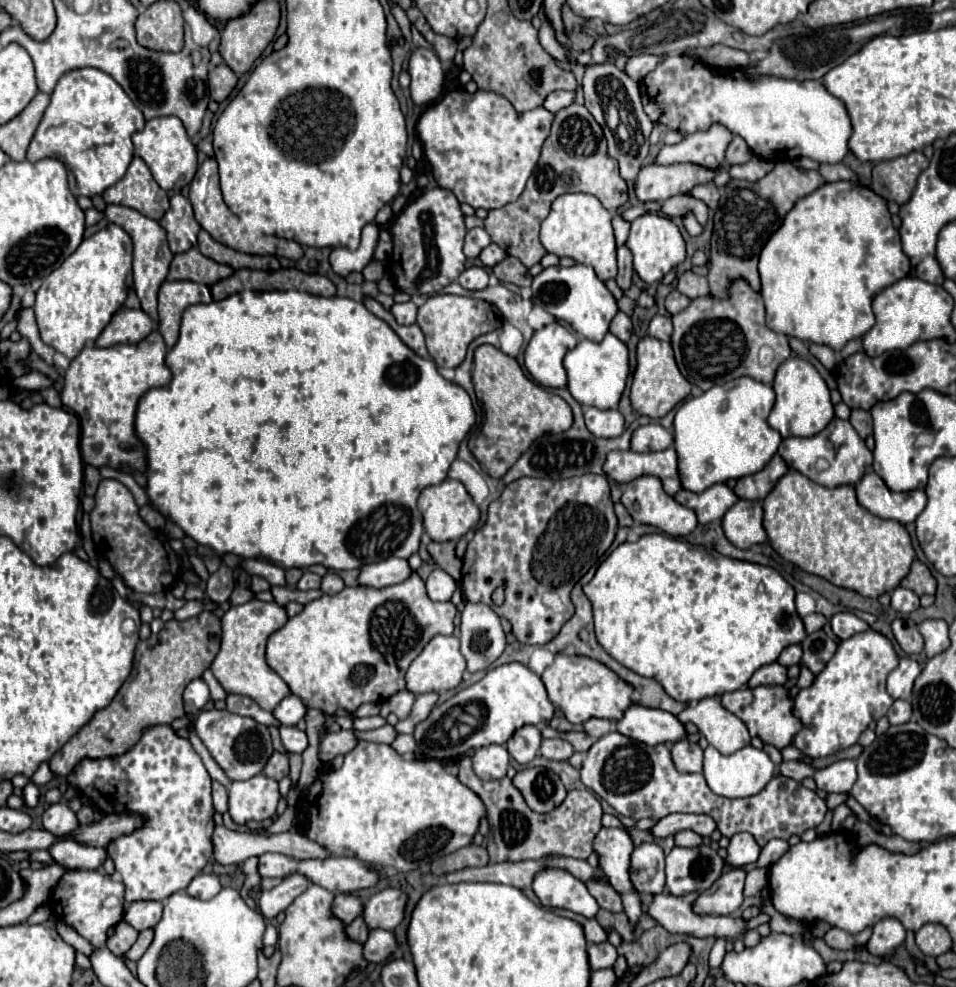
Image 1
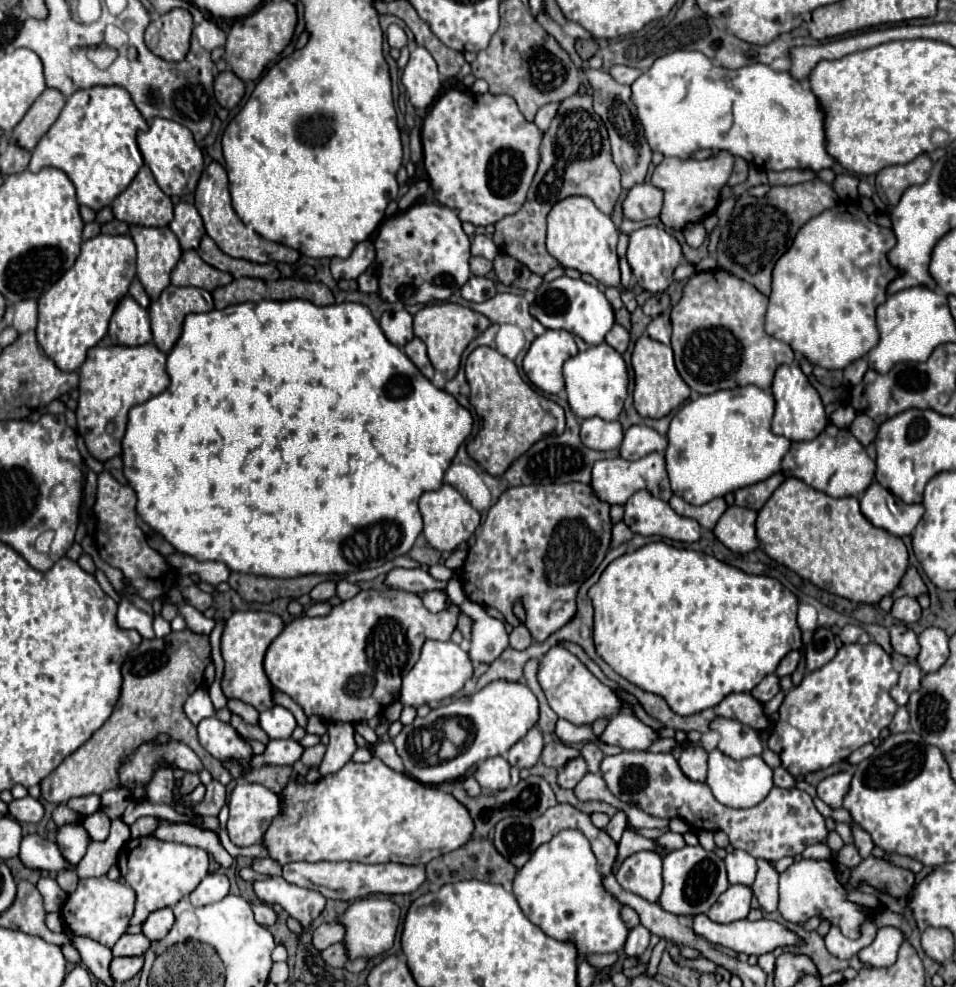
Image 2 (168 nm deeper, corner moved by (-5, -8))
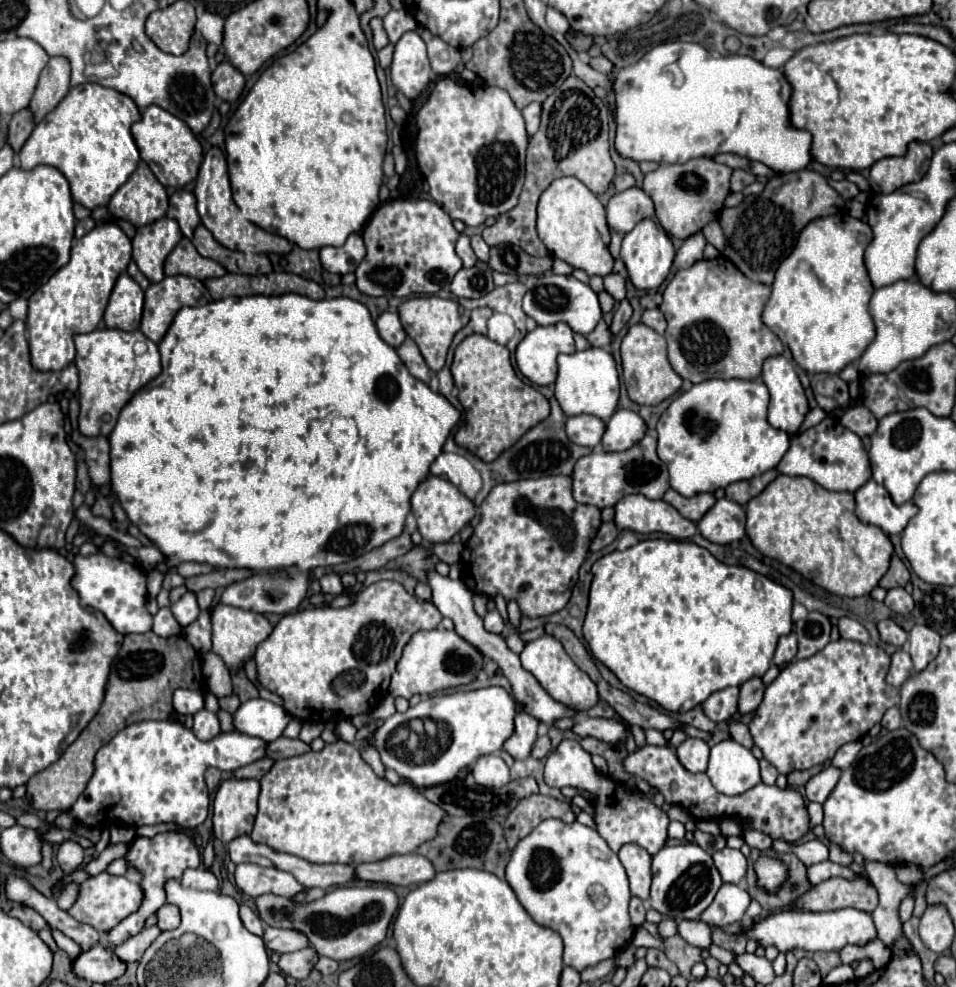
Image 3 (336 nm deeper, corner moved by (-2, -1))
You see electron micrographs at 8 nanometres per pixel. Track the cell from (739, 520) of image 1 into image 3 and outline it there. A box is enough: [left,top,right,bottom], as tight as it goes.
[698,499,746,543]

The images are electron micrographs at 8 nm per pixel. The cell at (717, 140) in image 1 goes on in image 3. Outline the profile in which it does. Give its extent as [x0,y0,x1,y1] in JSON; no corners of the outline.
[644,157,730,239]

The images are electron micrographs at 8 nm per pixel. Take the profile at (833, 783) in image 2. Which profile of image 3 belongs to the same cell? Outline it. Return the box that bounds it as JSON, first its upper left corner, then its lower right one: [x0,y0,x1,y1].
[806,767,842,803]

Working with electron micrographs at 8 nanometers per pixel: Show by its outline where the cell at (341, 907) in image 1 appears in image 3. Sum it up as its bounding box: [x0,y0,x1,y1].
[262,927,308,953]

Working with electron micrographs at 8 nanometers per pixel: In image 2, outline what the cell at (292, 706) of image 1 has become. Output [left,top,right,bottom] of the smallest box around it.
[259,706,297,740]

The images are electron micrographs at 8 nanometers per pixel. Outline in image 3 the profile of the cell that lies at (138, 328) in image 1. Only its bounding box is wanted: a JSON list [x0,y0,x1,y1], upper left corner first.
[104,273,144,331]

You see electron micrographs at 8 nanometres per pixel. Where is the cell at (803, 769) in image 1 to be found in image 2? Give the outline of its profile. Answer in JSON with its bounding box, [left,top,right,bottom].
[773,768,795,788]

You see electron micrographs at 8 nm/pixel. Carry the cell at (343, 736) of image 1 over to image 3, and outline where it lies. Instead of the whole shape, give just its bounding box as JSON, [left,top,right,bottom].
[268,737,310,759]

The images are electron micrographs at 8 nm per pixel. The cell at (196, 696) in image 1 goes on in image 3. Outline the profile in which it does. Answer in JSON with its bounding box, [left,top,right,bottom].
[174,689,206,715]

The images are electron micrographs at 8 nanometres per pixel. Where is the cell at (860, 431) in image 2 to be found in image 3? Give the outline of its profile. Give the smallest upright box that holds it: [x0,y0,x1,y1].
[840,405,878,437]

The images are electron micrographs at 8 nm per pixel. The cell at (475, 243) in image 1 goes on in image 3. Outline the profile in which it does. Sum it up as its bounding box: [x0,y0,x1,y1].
[472,235,490,261]

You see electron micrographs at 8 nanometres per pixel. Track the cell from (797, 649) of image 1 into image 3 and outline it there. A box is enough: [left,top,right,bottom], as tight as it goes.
[774,633,798,667]

